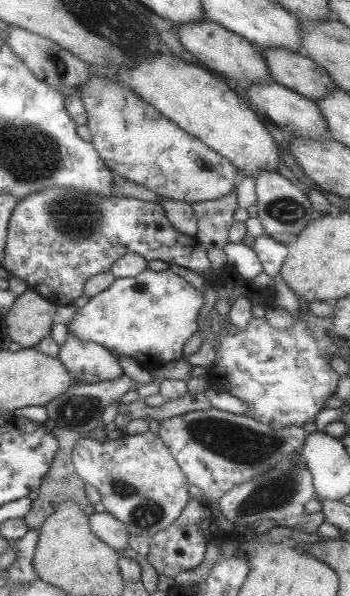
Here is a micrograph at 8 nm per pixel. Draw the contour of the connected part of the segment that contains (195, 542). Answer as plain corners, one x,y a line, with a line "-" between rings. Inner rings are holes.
190,499
178,519
149,539
151,542
150,551
146,556
158,574
174,579
181,571
192,570
204,561
204,553
206,553
206,545
210,542
210,537
205,536
198,525
205,519
214,516
213,507
207,507
196,499

